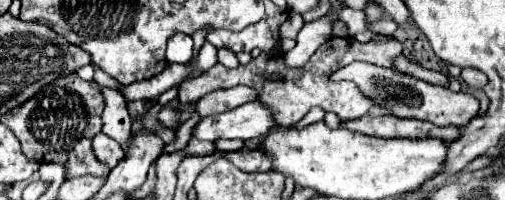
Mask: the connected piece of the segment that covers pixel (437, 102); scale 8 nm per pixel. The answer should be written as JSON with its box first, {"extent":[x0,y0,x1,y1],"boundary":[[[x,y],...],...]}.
{"extent":[333,63,479,127],"boundary":[[[349,63],[345,69],[339,69],[333,73],[333,81],[353,81],[367,97],[373,97],[379,107],[393,111],[397,117],[409,117],[409,119],[421,119],[435,123],[439,127],[453,125],[453,127],[465,127],[473,117],[479,115],[479,101],[469,93],[453,93],[447,87],[431,85],[425,81],[419,81],[415,77],[409,77],[405,73],[397,73],[395,69],[377,67],[371,63]]]}

